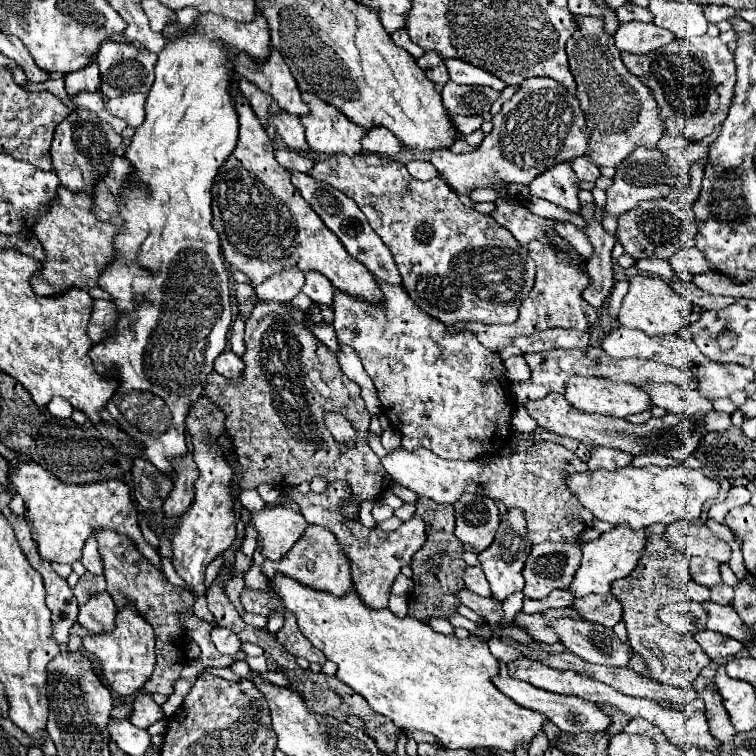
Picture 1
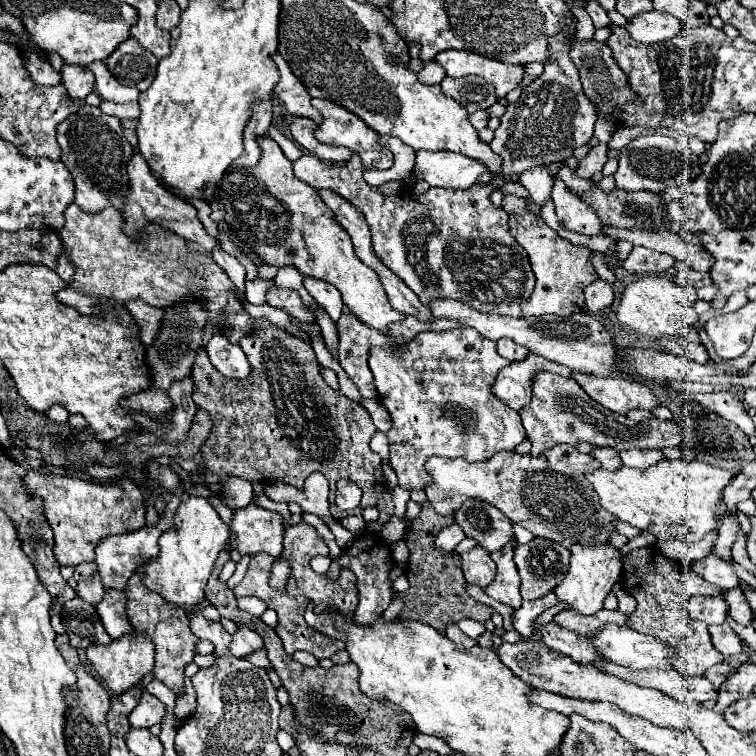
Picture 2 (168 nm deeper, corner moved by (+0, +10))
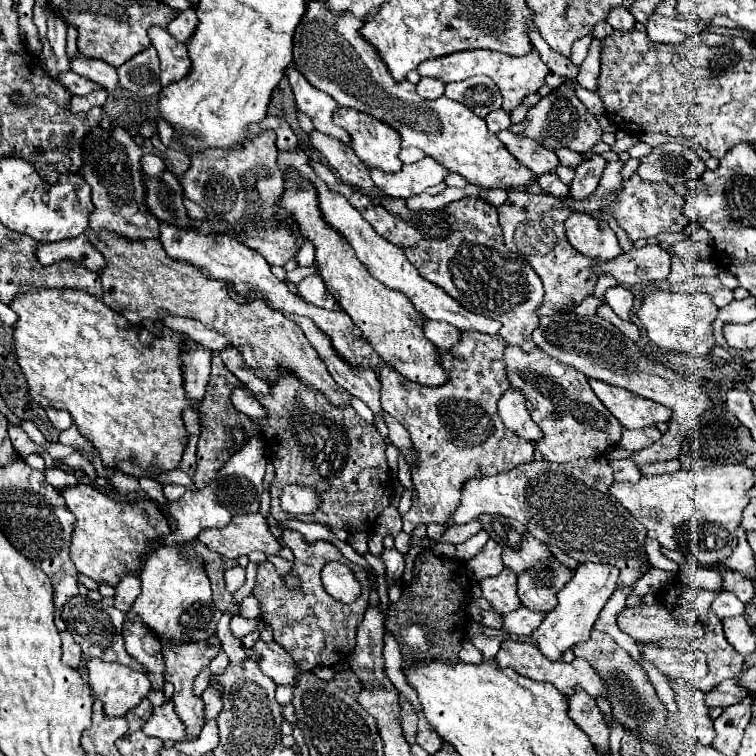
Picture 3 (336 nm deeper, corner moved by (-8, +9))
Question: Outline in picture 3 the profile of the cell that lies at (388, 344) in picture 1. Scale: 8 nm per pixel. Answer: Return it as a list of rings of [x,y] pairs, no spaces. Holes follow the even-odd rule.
[[[462,331],[460,343],[452,351],[438,351],[440,367],[448,375],[448,381],[438,387],[416,385],[392,367],[380,369],[382,409],[406,427],[416,451],[410,469],[414,483],[412,507],[402,515],[404,533],[412,535],[412,529],[420,523],[452,525],[450,513],[460,503],[460,487],[466,479],[498,475],[532,461],[534,445],[508,431],[496,411],[498,399],[510,387],[504,371],[504,347],[508,343],[500,335]]]

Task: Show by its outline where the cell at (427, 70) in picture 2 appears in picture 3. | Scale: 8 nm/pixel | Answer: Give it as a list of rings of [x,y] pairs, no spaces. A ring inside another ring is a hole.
[[[422,77],[420,83],[416,85],[416,91],[420,97],[424,99],[438,99],[444,95],[444,81],[440,79],[432,79],[432,77]]]

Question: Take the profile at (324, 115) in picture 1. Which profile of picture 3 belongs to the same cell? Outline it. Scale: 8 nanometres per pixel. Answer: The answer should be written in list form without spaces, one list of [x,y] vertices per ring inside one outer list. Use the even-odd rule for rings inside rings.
[[[338,107],[334,111],[334,123],[350,133],[350,147],[370,167],[386,173],[400,171],[402,161],[398,159],[400,135],[382,121],[360,113]]]

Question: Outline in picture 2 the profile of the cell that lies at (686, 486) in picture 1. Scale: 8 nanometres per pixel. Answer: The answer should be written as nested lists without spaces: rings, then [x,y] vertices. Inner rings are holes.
[[[662,460],[648,470],[622,466],[616,472],[600,468],[594,474],[588,474],[588,480],[594,484],[600,502],[608,512],[656,538],[678,538],[684,542],[698,542],[706,534],[718,530],[716,508],[722,500],[722,490],[732,478],[734,474],[730,470],[684,460]]]

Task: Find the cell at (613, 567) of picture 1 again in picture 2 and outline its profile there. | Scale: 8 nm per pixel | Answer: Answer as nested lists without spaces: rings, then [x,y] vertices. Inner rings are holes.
[[[572,546],[570,548],[572,556],[570,556],[570,570],[566,574],[566,578],[560,582],[560,586],[556,586],[554,594],[558,596],[560,602],[566,602],[570,610],[582,614],[582,616],[590,616],[596,614],[602,604],[604,598],[610,594],[610,590],[614,588],[618,576],[622,574],[622,562],[620,562],[620,552],[614,546]]]

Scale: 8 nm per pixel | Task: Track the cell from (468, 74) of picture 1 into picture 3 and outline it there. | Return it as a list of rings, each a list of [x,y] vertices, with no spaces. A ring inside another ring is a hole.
[[[476,49],[476,51],[458,51],[452,55],[424,61],[418,67],[418,73],[424,77],[442,79],[444,83],[464,81],[464,79],[474,77],[474,75],[488,75],[490,79],[494,79],[494,83],[498,85],[498,89],[504,97],[504,109],[514,111],[526,95],[536,93],[544,85],[544,77],[550,73],[550,69],[542,63],[538,51],[532,51],[530,55],[524,55],[524,57],[512,57],[512,55],[504,55],[504,53],[496,53],[496,51]]]

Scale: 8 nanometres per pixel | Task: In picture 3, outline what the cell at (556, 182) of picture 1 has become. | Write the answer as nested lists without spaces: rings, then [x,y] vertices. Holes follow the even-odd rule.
[[[572,213],[566,219],[566,237],[580,253],[588,257],[600,257],[610,261],[622,253],[614,231],[606,221],[598,217],[590,217],[586,213]]]

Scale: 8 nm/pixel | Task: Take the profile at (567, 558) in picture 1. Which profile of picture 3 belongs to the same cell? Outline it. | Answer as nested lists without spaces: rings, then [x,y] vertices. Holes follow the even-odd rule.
[[[552,557],[548,563],[536,563],[518,575],[518,597],[522,605],[534,611],[552,611],[556,607],[556,593],[572,579],[576,571],[560,559]]]

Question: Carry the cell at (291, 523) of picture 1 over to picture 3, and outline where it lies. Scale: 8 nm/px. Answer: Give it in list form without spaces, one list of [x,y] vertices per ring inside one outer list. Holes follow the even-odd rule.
[[[260,513],[236,515],[236,519],[222,529],[204,529],[198,539],[212,551],[234,559],[252,551],[262,551],[266,555],[278,555],[282,551],[280,541],[270,533]]]

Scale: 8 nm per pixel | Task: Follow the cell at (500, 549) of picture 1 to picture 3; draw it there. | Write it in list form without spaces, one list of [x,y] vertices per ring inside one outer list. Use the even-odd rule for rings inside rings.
[[[504,567],[500,575],[480,581],[482,597],[488,599],[492,607],[500,613],[516,611],[522,605],[516,595],[516,577],[518,575],[514,571],[508,571],[508,567]]]

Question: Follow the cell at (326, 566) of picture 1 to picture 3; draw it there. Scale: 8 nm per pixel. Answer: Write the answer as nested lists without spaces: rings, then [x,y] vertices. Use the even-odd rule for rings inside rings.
[[[290,529],[284,531],[282,539],[294,553],[292,573],[296,573],[300,577],[300,581],[302,581],[300,589],[296,589],[296,591],[284,589],[282,581],[276,581],[274,565],[270,561],[262,561],[262,563],[258,563],[258,577],[256,577],[252,595],[262,605],[262,613],[264,613],[262,617],[274,629],[274,641],[292,655],[292,659],[296,661],[296,665],[300,669],[312,671],[316,665],[336,665],[336,663],[344,661],[354,651],[354,645],[356,645],[356,641],[354,641],[356,629],[358,629],[360,621],[364,619],[364,611],[368,607],[368,595],[370,595],[370,583],[366,579],[366,573],[362,567],[356,567],[354,563],[350,563],[340,553],[340,549],[330,541],[306,543],[302,533],[290,531]],[[328,561],[340,561],[352,569],[352,573],[356,575],[356,579],[362,585],[362,593],[356,599],[356,603],[350,603],[350,605],[342,603],[324,589],[324,585],[320,581],[320,571]]]

